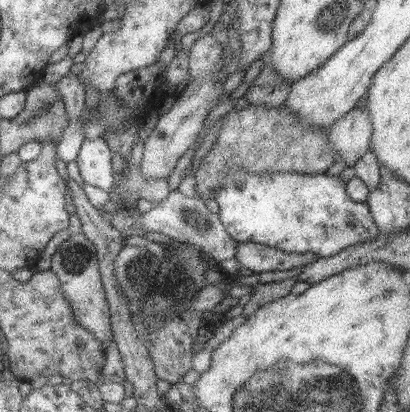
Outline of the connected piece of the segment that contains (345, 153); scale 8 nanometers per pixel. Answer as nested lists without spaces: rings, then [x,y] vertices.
[[[362,107],[342,115],[329,130],[329,142],[337,151],[337,160],[346,161],[348,166],[357,162],[363,153],[371,149],[373,141],[372,119]]]

